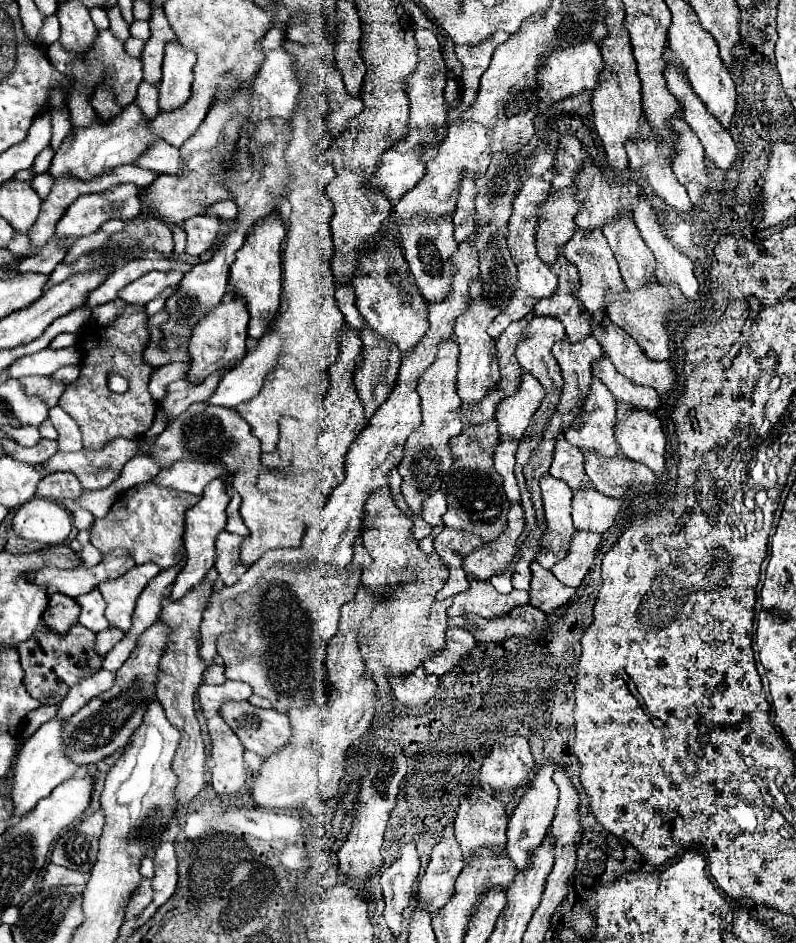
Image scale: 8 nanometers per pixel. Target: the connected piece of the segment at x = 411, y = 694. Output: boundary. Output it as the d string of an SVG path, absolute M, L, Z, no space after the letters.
M420 666L407 676L391 676L389 682L391 682L392 691L395 686L395 694L405 706L417 708L437 698L435 692L439 692L445 686L445 682L441 682L439 678L441 676L425 676L425 671L421 670Z

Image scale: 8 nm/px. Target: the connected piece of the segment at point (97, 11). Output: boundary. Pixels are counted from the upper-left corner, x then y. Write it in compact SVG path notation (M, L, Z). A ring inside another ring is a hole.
M100 7L90 9L91 19L97 28L109 28L109 20L107 20L107 12Z

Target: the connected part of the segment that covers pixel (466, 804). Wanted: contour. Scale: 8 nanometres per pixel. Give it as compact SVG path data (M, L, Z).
M483 788L471 790L471 796L461 802L461 806L457 810L457 818L455 818L455 836L461 844L465 864L469 864L469 860L473 860L475 852L485 844L493 844L493 848L497 848L497 850L505 848L507 820L509 818L507 818L505 806L501 800L497 800L493 794L485 792Z

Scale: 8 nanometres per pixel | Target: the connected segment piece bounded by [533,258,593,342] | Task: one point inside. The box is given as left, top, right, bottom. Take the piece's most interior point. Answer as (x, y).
(564, 305)

